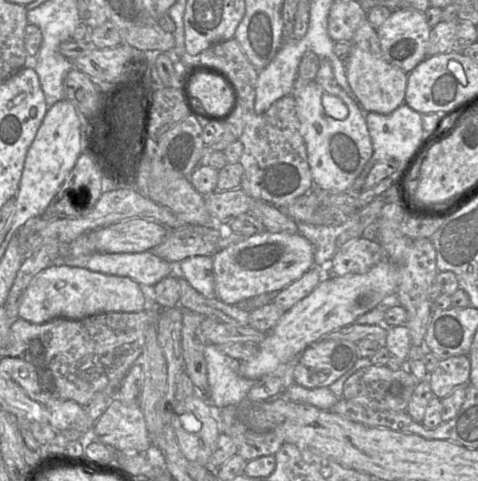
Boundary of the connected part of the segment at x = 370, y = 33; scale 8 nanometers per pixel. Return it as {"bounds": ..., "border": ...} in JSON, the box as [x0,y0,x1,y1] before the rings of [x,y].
{"bounds":[343,18,408,115],"border":[[[367,18],[359,24],[351,40],[349,55],[343,61],[348,84],[364,112],[387,115],[404,103],[408,73],[384,59],[377,31]]]}

